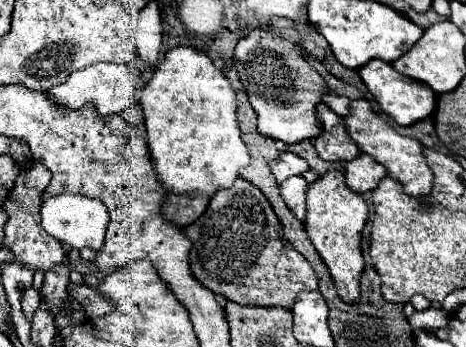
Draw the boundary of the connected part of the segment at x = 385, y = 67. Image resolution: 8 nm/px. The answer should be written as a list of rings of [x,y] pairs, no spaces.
[[[371,60],[363,68],[359,68],[359,76],[365,82],[367,90],[373,94],[373,98],[377,100],[377,104],[381,106],[381,110],[401,126],[411,126],[417,120],[431,116],[435,110],[435,102],[437,102],[435,92],[427,84],[399,74],[389,62]]]

